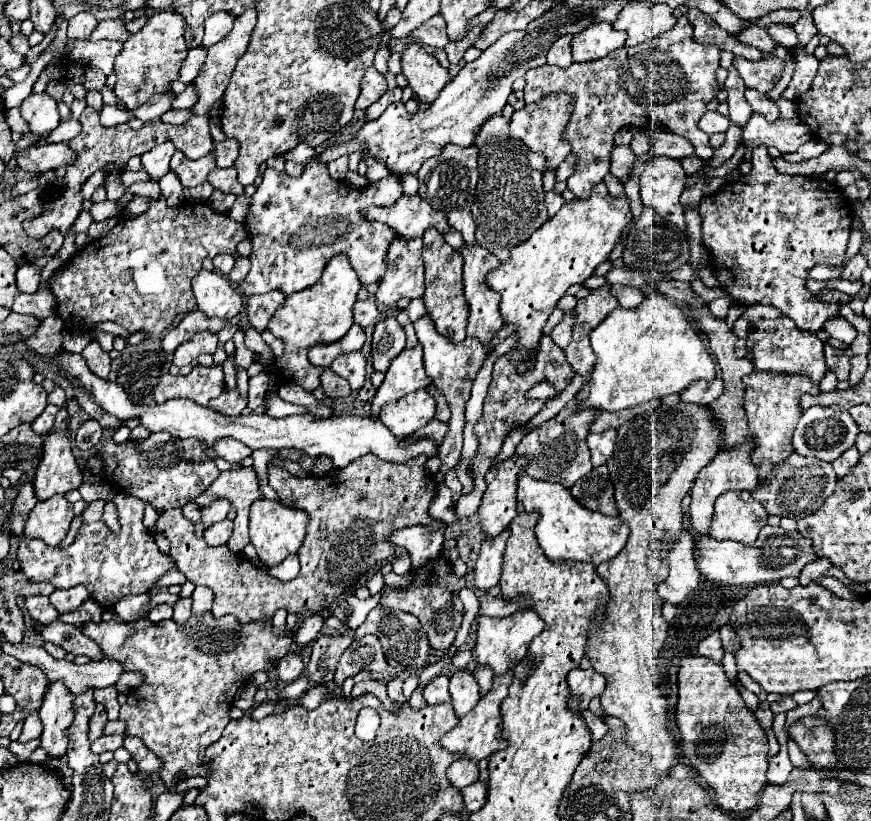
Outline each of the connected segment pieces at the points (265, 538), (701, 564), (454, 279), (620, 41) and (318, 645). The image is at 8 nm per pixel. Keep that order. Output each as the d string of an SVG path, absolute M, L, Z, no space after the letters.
M273 500L253 502L251 516L249 516L249 534L259 560L267 566L277 566L289 554L295 554L305 538L307 522L309 522L309 516L299 508L285 508L281 502L273 502Z
M765 526L759 532L755 544L737 544L737 542L717 542L709 536L699 536L695 540L699 546L697 568L703 578L721 584L735 584L735 586L753 586L753 584L777 584L785 576L799 576L799 572L817 560L813 550L813 542L805 540L799 532L787 532L779 526Z
M427 228L423 236L423 260L425 260L425 286L427 286L423 298L427 312L431 314L439 334L449 338L451 342L461 342L465 338L467 316L469 316L469 306L465 304L465 292L461 288L461 276L463 276L461 254L445 242L441 232L437 232L435 228Z
M599 22L589 26L585 32L573 36L573 62L587 62L605 58L609 52L625 46L625 32L613 30L611 24Z
M347 634L319 636L313 644L313 652L311 652L311 658L307 664L309 680L317 682L317 684L325 684L325 682L333 680L337 662L339 662L341 654L349 648L351 642L353 642L353 638Z

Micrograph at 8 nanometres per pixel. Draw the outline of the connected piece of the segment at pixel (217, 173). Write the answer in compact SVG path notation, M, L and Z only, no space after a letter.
M231 166L231 168L215 168L211 174L209 174L209 182L215 190L221 190L225 194L245 194L245 188L239 184L237 180L237 170Z

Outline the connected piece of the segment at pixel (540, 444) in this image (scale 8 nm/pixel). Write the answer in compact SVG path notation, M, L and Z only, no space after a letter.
M571 400L555 418L547 420L545 424L541 424L535 430L531 430L517 446L515 454L529 458L527 476L531 476L535 480L545 480L545 482L559 482L565 488L571 488L579 478L583 478L587 472L591 472L593 466L591 466L591 456L589 456L589 448L587 448L585 440L589 434L589 424L593 424L593 416L597 410L581 408L581 412L577 412L577 408L573 408L573 404L577 404L577 402Z

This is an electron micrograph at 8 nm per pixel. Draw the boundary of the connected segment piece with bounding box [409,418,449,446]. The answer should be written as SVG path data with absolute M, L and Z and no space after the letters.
M433 418L429 424L425 424L425 428L419 428L409 438L413 438L413 436L429 436L431 440L437 440L437 444L441 446L441 440L445 438L445 428L449 428L445 422L439 422L437 418Z

